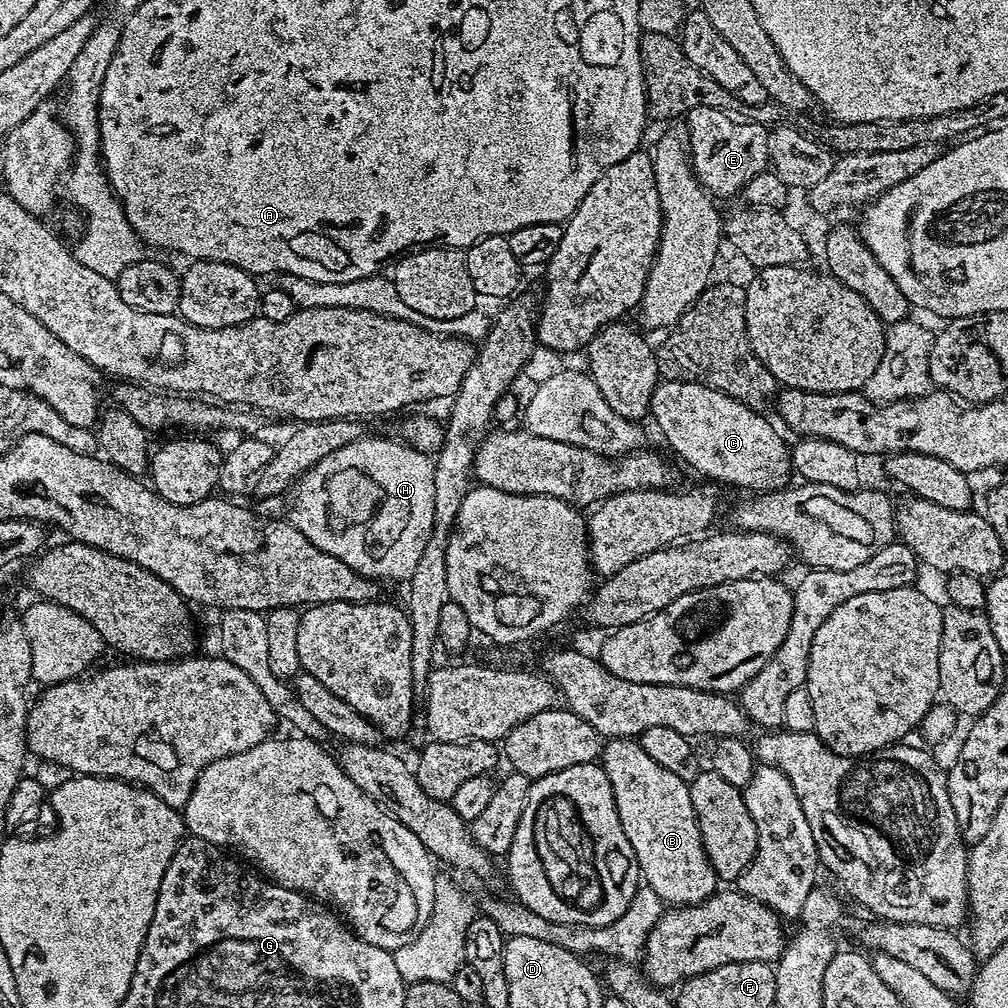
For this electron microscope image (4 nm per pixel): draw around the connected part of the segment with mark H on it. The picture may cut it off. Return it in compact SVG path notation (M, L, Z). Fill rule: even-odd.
M368 436L326 454L314 467L296 477L290 488L292 496L292 524L318 550L334 554L350 570L371 580L402 580L408 582L414 574L418 558L426 549L434 522L434 460L427 452L420 452L411 444L396 440L383 440L380 436ZM372 520L372 536L364 536L363 528Z

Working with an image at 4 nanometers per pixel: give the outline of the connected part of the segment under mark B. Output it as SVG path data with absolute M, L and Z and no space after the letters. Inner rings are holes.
M636 738L609 739L602 748L602 766L606 770L606 778L610 778L610 790L614 790L622 830L626 830L630 846L634 846L643 883L668 906L701 904L713 896L718 890L718 877L714 866L708 861L702 834L698 830L694 802L690 802L689 781L678 778L678 774L670 774L670 770L662 770L662 766L658 766L658 762L654 762L654 758L648 757L646 750L642 750Z

